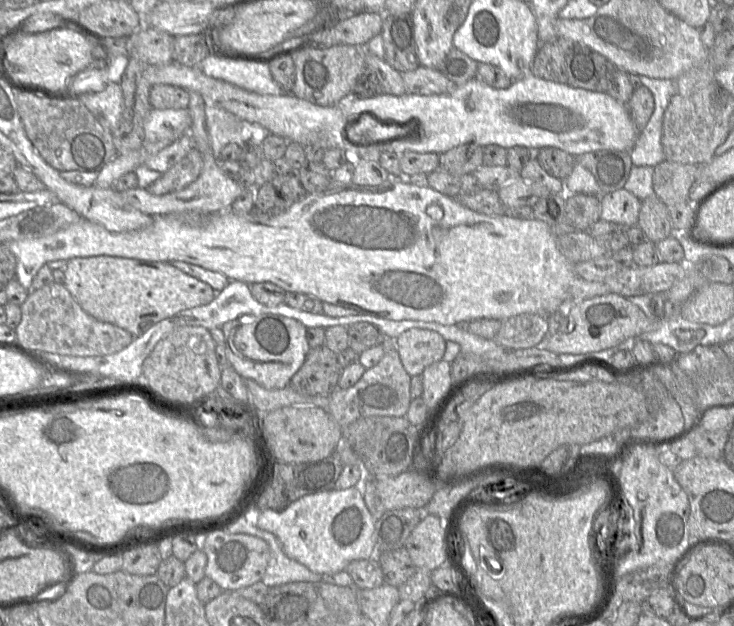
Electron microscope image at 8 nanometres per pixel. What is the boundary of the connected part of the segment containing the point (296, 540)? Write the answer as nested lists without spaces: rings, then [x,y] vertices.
[[[361,485],[305,495],[281,511],[261,510],[256,526],[275,535],[289,558],[318,574],[334,574],[354,560],[369,559],[375,545],[375,521],[365,505]]]

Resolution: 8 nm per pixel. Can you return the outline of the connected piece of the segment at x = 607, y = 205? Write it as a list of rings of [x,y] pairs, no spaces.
[[[624,188],[602,194],[600,219],[630,228],[635,226],[641,207],[641,200]]]

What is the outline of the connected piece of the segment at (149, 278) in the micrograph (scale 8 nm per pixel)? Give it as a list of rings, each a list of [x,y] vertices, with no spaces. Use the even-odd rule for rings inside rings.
[[[113,256],[73,258],[67,261],[64,275],[64,287],[87,314],[100,322],[115,325],[133,337],[141,336],[152,326],[181,311],[211,303],[219,293],[208,284],[165,262],[146,262]]]

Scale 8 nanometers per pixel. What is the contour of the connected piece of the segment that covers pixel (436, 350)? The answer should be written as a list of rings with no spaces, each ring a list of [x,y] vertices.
[[[411,328],[396,339],[396,348],[402,365],[410,376],[421,375],[424,369],[443,359],[446,340],[437,332]]]

